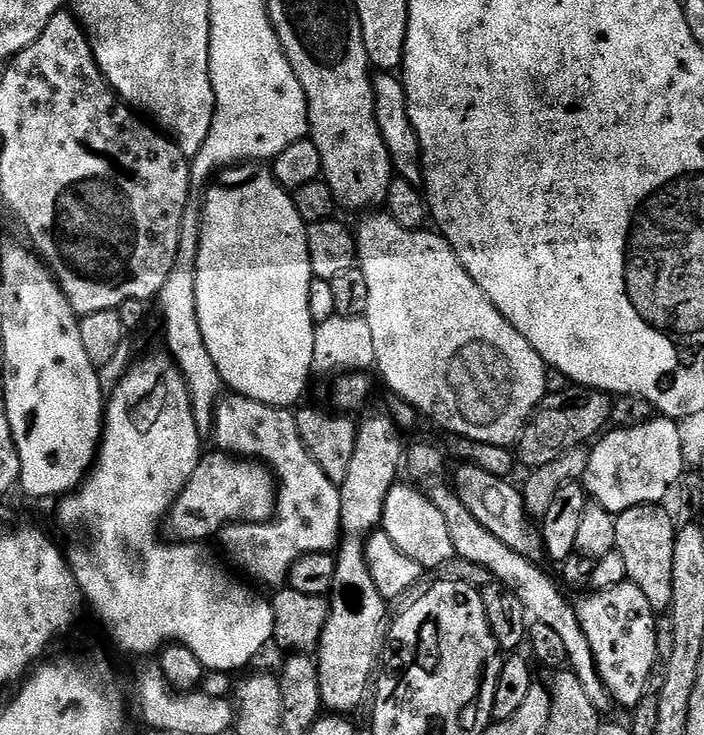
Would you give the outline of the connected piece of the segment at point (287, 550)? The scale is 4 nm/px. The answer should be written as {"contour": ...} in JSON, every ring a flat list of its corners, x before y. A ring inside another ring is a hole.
{"contour":[[235,394,221,399,216,408,216,427,214,429,215,447,225,454,237,458,247,458,263,462,271,468,277,481,276,514,263,524,242,524,233,522,219,533,218,541,224,552,244,572,249,572,260,584,269,584,272,590,279,589,287,581,288,572,298,558,311,552,335,553,341,539,340,519,342,518,342,502,340,489,322,470,318,470,318,462,310,458,306,446,302,446,302,438,298,434,295,411,287,408,275,408,262,402,247,400]]}

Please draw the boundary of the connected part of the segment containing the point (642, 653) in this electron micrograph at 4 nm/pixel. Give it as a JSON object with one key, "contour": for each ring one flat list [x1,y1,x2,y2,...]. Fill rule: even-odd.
{"contour":[[625,582,620,585,616,585,613,588,606,589,604,591,593,591,592,596,581,595,581,600,575,601,574,607,578,614,578,622,582,622,582,630,586,630,586,639,590,641,590,650,594,650,594,662,596,663,596,669,598,674,602,678,602,682,606,686,608,693,612,695,613,701,617,705,620,704,625,710,631,710,638,706,638,702,642,702,642,698,649,695,650,685,652,682,652,674,657,671,658,664,656,664,656,620,658,620,657,613,653,612,650,602,646,602,646,594,642,594,642,590,638,590,638,586,634,586,630,582]]}

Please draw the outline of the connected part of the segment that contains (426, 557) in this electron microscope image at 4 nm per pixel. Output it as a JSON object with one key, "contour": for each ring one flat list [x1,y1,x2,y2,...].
{"contour":[[398,482,386,494,384,507,384,523,382,531,388,535,390,542,402,550,402,554,410,554,414,562,418,562,426,570,439,570,443,564,456,556,454,542,450,542,450,530,446,530,446,518,442,518,442,510,434,506,427,495,424,496,416,488,404,482]]}

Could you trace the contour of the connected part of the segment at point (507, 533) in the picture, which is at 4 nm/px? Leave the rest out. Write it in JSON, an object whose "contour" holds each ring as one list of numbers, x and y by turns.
{"contour":[[464,462,459,467,450,484,462,506,466,506,466,510,470,510,470,514,474,514,474,518,478,518,478,522,482,522,482,526,486,526,486,530,498,538,498,542,506,542,510,550,522,554,528,560,543,561,546,556,544,537,528,515,521,489,516,484,508,484,512,482,505,477,490,474,473,464]]}

